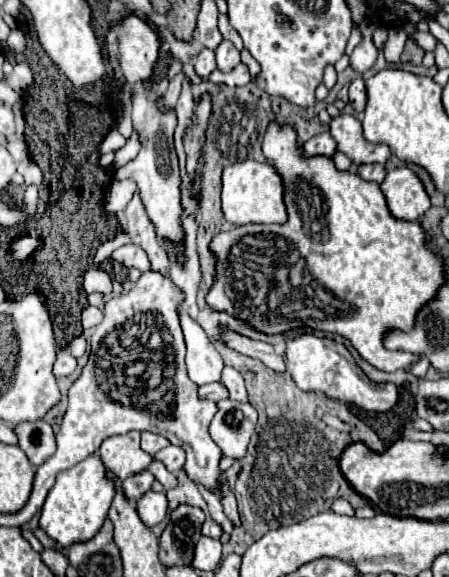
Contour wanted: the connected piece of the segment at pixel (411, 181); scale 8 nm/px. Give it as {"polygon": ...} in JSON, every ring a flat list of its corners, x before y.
{"polygon":[[409,167,391,169,381,183,381,191,389,203,393,217,405,221,417,221,431,207,431,197,427,195,421,179]]}

